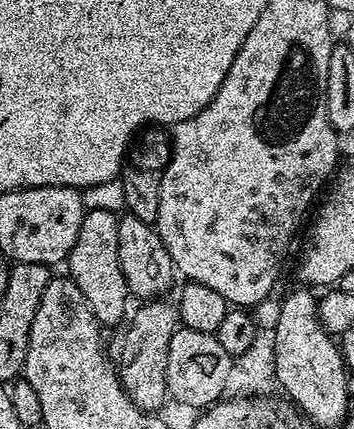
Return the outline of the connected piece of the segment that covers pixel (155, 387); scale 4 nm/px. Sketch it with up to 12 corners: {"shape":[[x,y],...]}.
{"shape":[[139,305],[124,334],[120,384],[144,412],[168,400],[179,309]]}

